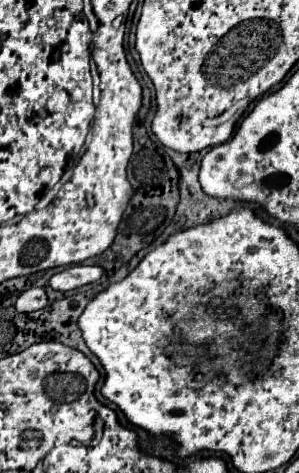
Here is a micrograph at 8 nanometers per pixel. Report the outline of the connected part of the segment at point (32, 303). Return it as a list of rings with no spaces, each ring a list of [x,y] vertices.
[[[28,289],[18,297],[16,309],[18,309],[18,313],[32,313],[32,311],[44,309],[46,303],[48,303],[48,297],[42,289]]]

